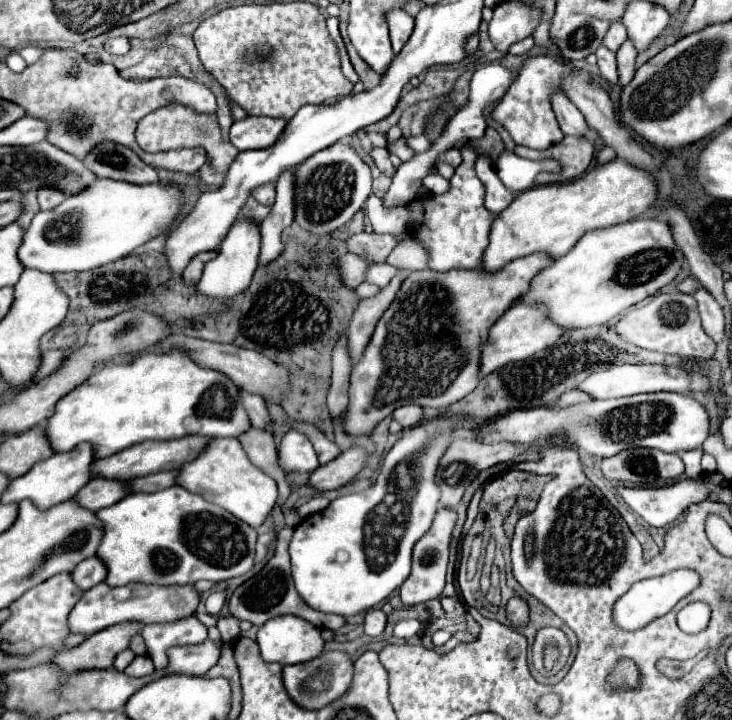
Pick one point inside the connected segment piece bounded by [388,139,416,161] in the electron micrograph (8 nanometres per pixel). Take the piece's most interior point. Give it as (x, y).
(399, 148)

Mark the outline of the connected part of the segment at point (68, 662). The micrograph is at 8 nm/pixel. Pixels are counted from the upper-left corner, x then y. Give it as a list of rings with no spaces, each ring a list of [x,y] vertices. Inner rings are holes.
[[[126,621],[112,625],[104,631],[90,635],[86,641],[72,649],[64,649],[52,661],[62,665],[62,673],[72,673],[74,669],[110,669],[114,657],[130,645],[130,639],[140,633],[142,623]]]

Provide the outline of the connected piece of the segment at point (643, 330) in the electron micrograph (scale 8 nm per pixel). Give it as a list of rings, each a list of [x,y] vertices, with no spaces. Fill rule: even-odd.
[[[660,293],[656,295],[648,305],[632,309],[628,315],[624,315],[618,323],[616,323],[618,333],[644,349],[650,351],[662,351],[662,353],[674,353],[680,357],[712,357],[716,351],[716,343],[712,341],[712,337],[706,335],[702,321],[700,321],[700,313],[698,313],[698,305],[694,301],[694,297],[686,295],[686,293]]]

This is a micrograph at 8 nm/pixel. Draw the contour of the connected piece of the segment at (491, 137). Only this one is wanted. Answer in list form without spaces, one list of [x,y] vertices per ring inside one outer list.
[[[488,127],[486,137],[482,137],[482,141],[472,141],[470,145],[474,145],[474,149],[478,153],[488,153],[492,157],[492,161],[496,161],[496,157],[504,151],[504,143],[502,143],[500,135],[492,127]]]

